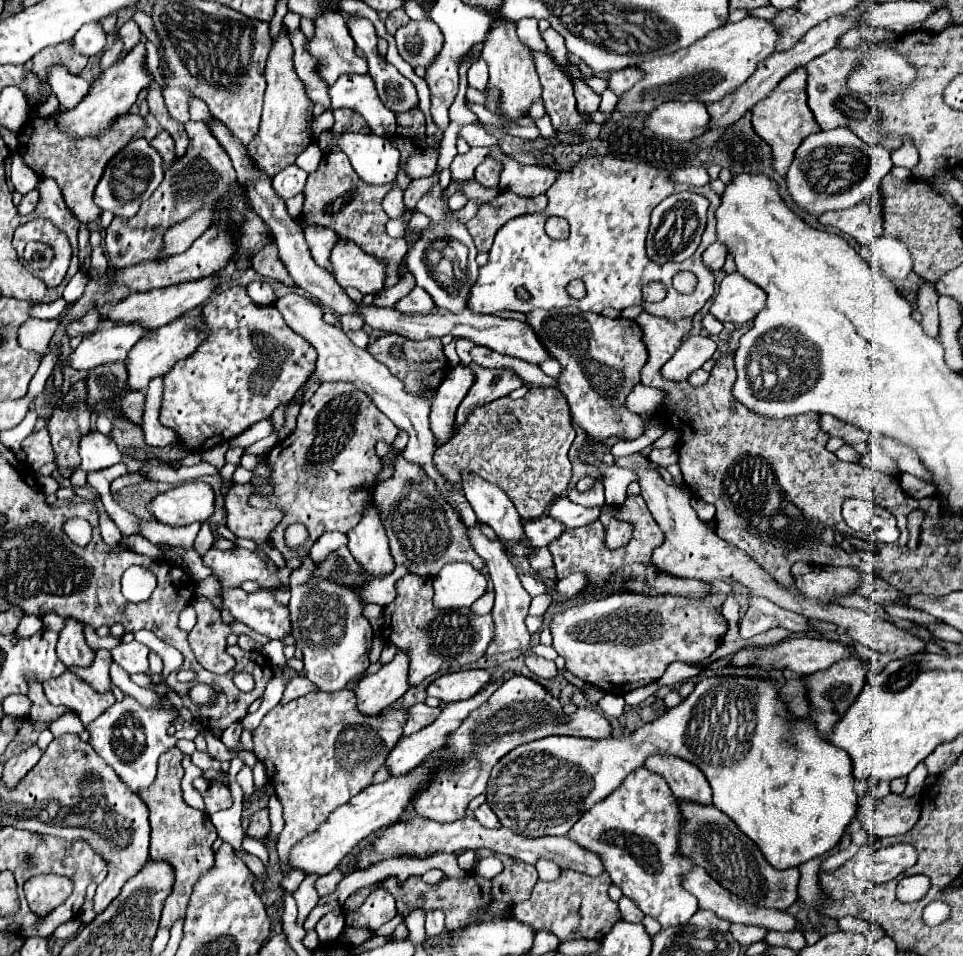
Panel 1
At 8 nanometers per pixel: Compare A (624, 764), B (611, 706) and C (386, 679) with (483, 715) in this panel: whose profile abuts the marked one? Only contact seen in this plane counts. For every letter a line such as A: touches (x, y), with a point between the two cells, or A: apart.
A: touches (536, 740)
B: touches (602, 713)
C: apart

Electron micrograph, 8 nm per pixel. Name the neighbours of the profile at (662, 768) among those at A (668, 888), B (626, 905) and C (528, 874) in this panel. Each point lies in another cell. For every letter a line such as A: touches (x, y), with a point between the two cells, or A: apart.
A: touches (663, 779)
B: apart
C: apart

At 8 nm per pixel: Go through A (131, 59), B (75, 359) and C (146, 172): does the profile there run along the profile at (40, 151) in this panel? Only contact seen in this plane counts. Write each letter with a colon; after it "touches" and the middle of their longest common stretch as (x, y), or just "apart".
A: touches (87, 135)
B: apart
C: touches (103, 171)

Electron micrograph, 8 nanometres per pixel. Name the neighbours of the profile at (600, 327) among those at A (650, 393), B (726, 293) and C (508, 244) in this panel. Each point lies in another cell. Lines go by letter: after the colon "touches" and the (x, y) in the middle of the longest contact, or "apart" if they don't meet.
A: touches (629, 408)
B: apart
C: touches (563, 307)

